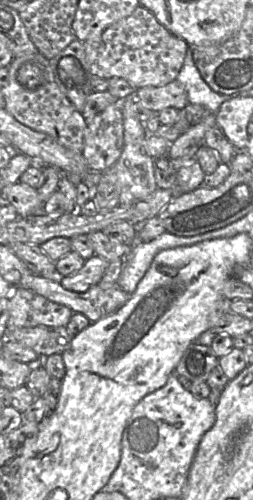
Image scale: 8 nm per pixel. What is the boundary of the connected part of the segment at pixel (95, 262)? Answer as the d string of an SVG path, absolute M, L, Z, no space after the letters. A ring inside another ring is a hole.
M93 255L85 260L81 269L61 277L59 283L67 290L86 292L92 286L98 285L108 266L109 261L98 255Z

